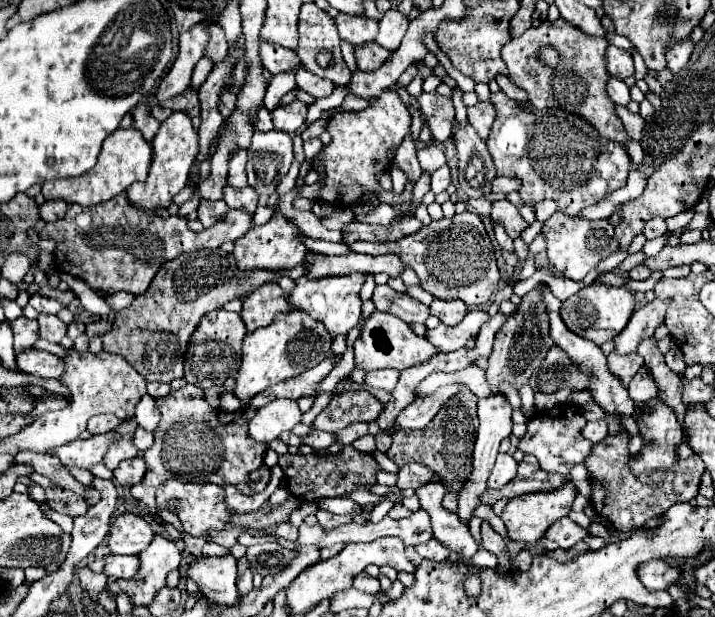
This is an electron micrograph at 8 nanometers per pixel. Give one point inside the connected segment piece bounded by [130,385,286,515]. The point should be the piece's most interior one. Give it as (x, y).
(217, 448)

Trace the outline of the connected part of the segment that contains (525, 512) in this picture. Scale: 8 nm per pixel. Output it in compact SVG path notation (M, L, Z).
M566 481L560 489L556 491L550 491L550 493L528 493L528 495L520 495L520 497L514 497L508 501L508 505L504 507L500 519L504 521L506 525L506 531L510 535L510 539L514 541L526 541L530 545L534 545L536 541L540 541L546 533L546 529L566 517L572 509L572 501L574 501L576 493L574 493L574 483L572 481Z

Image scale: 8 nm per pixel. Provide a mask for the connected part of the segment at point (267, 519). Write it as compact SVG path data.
M290 497L284 505L280 505L276 509L268 509L268 505L264 505L258 511L236 515L231 519L230 525L236 523L237 526L268 528L286 521L288 515L292 511L296 511L298 507L300 507L300 501L296 497Z

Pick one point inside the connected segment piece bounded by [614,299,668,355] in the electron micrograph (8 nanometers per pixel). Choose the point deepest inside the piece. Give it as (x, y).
(641, 326)

